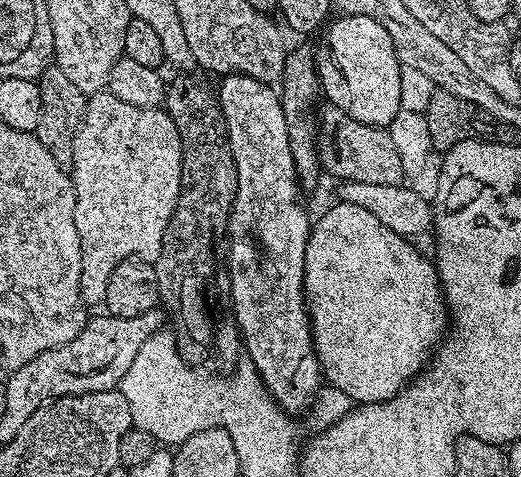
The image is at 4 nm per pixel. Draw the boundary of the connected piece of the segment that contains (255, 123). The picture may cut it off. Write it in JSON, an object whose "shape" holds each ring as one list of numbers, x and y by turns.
{"shape":[[227,74,220,80,223,81,220,82,219,88,217,84,217,99,219,101,219,109,223,112,227,145,231,148,233,162,237,168,237,194,233,198,231,213,227,215,227,227,225,229,225,244,227,240,225,280,229,285,231,315,235,318,235,325,239,327,241,344,245,349,246,359,250,360,253,367,259,371,259,377,263,380,265,387,271,391,271,396,279,403,279,407,288,414,296,414,295,412,303,412,307,407,309,407,308,409,312,407,313,401,316,399,321,387,321,369,319,359,315,353,315,343,311,337,311,317,307,315,307,299,303,293,303,283,305,282,305,246,311,237,313,220,312,217,307,217,307,212,303,209,302,202,299,201,299,195,301,195,299,175,293,162,293,150,289,150,289,134,285,126,285,110,283,109,280,93,272,85,263,84,257,78,249,78,248,76]]}

